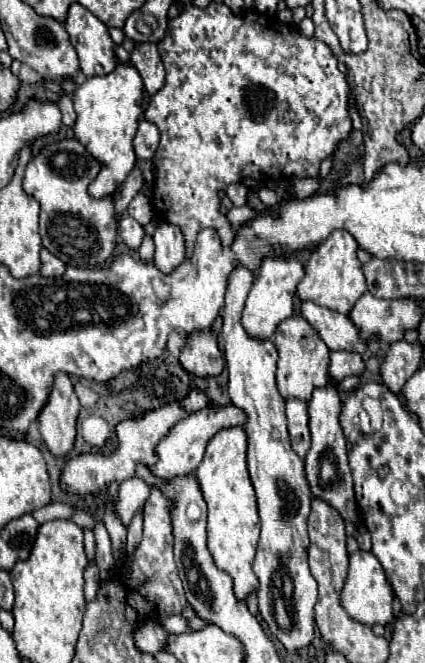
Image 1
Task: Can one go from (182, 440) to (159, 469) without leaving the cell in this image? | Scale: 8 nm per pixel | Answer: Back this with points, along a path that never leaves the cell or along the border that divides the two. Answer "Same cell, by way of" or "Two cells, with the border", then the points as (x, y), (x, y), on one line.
Same cell, by way of (167, 461)

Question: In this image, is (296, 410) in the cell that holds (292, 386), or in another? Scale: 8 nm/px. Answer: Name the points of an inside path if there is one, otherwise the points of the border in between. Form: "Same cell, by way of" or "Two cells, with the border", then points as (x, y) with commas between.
Two cells, with the border (286, 401), (290, 400), (291, 398), (298, 398), (299, 400), (304, 400), (305, 402), (308, 402)

